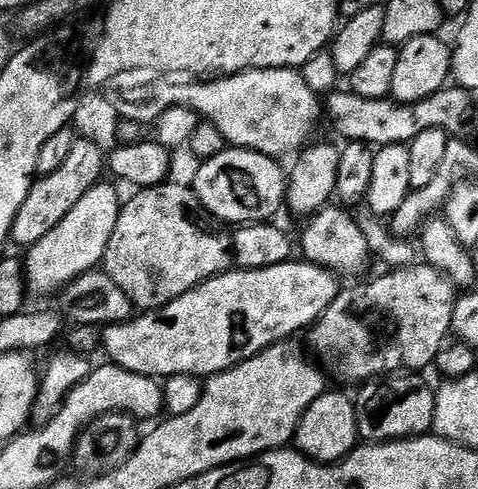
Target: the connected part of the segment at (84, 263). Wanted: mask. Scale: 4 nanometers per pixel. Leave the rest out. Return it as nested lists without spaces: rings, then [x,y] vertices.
[[[102,180],[90,188],[90,192],[86,192],[86,196],[82,196],[82,200],[70,208],[66,220],[62,220],[62,224],[58,224],[50,236],[42,236],[38,244],[27,247],[26,277],[28,289],[33,295],[55,295],[103,263],[106,244],[110,244],[110,236],[114,236],[114,224],[118,224],[122,205],[122,197],[111,184],[111,181]]]

